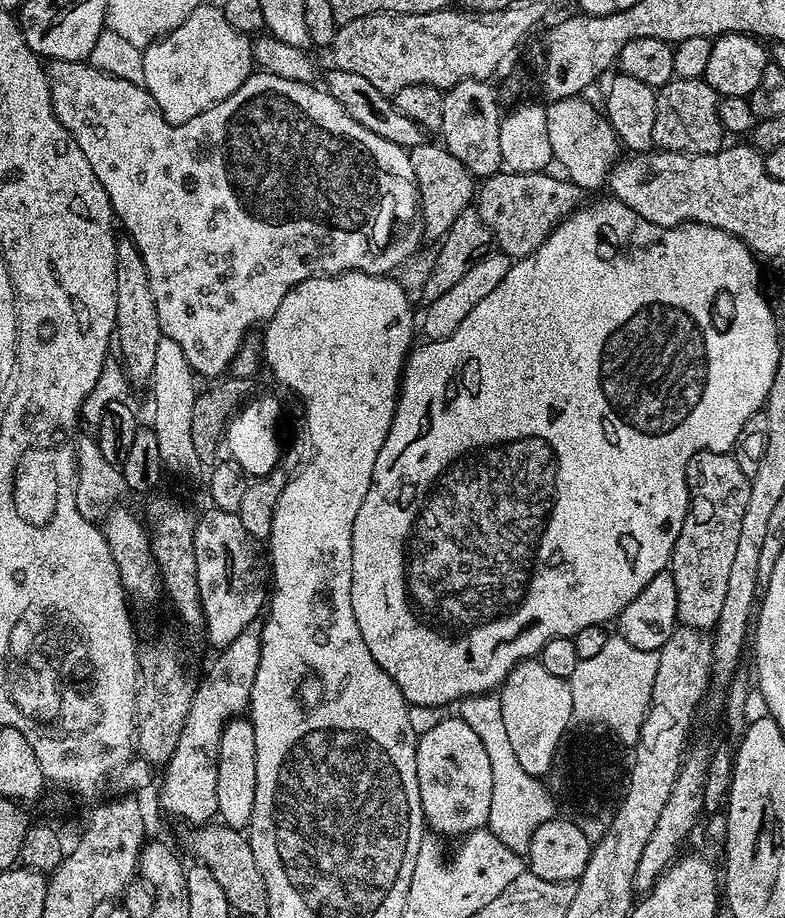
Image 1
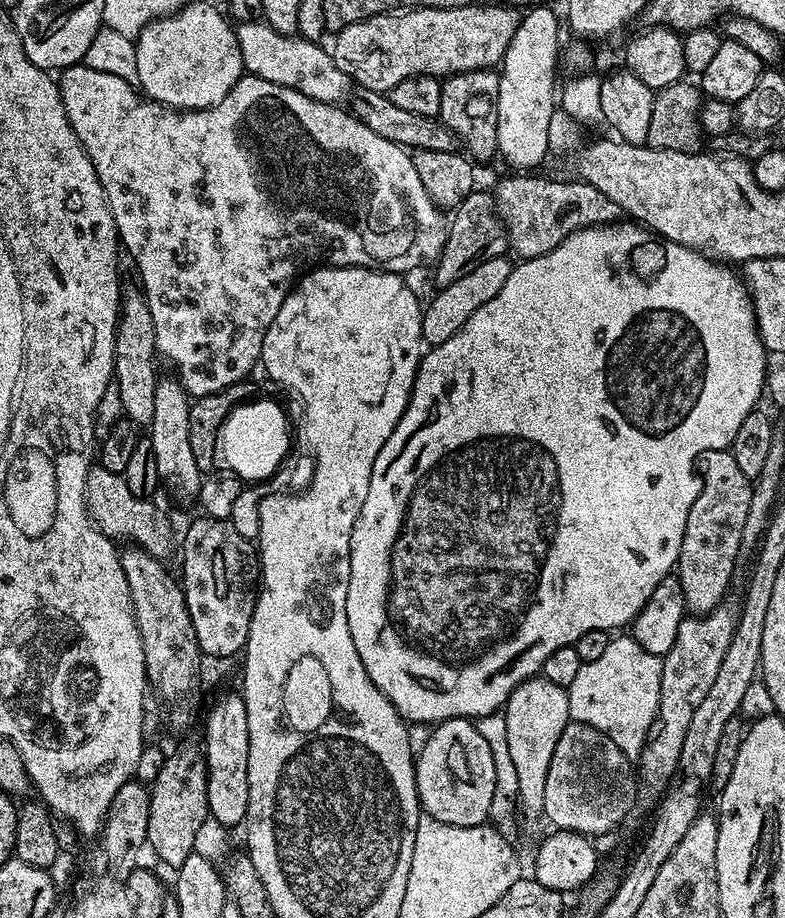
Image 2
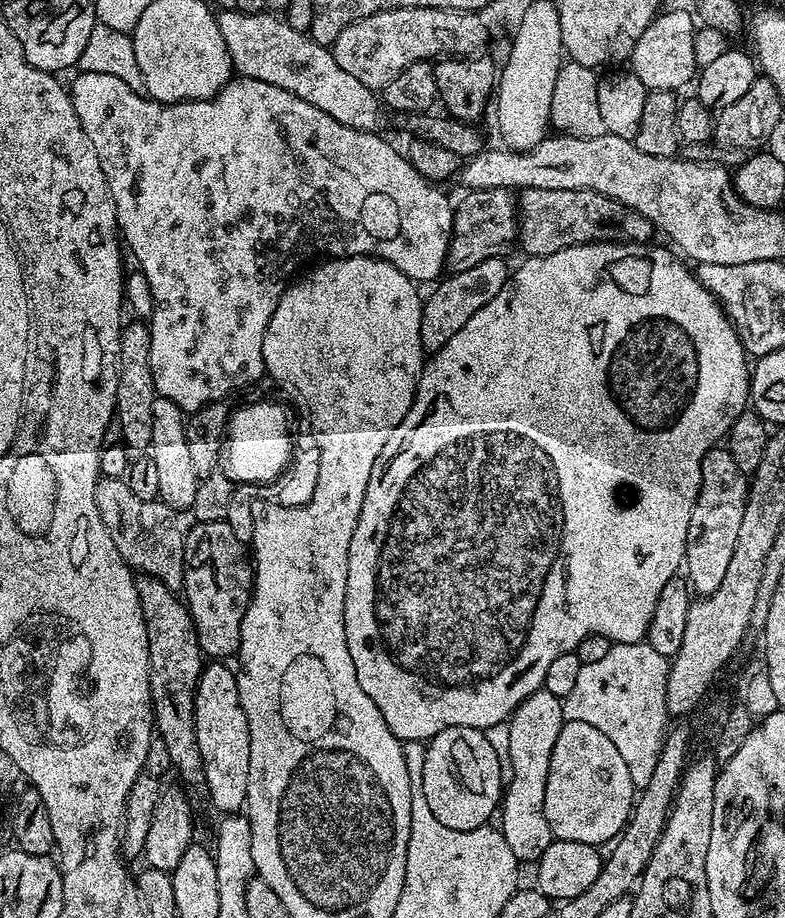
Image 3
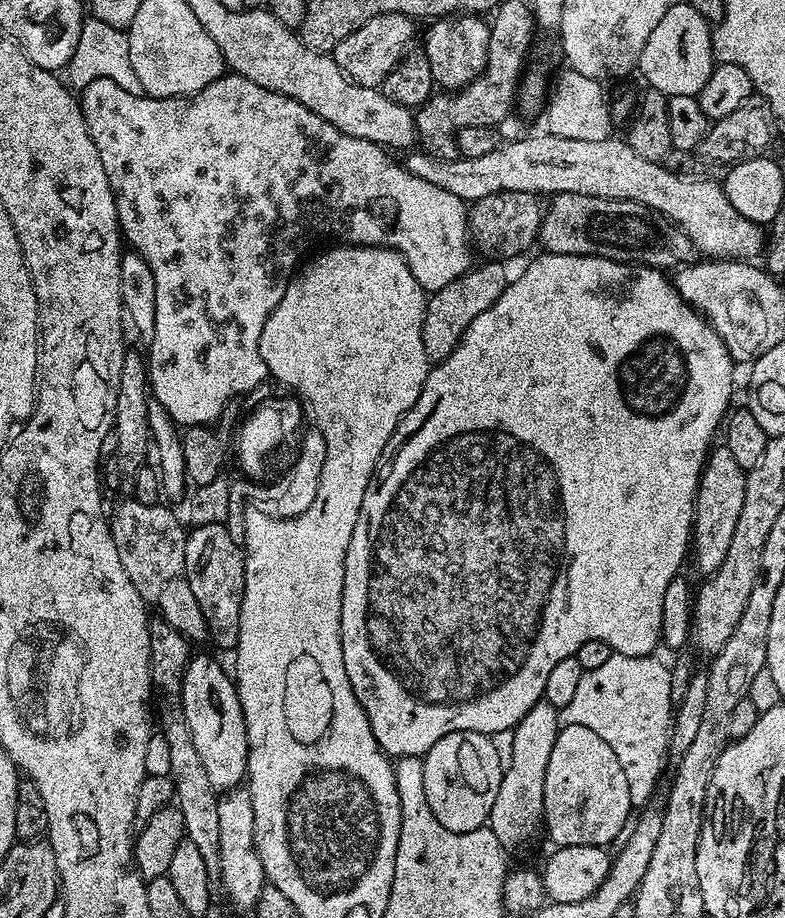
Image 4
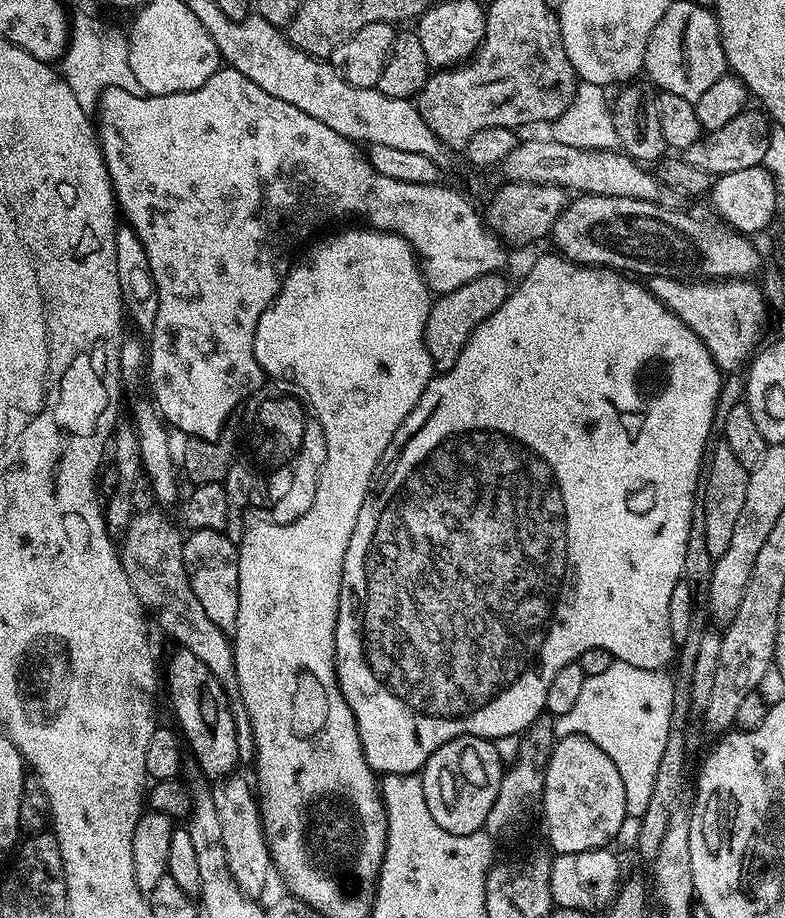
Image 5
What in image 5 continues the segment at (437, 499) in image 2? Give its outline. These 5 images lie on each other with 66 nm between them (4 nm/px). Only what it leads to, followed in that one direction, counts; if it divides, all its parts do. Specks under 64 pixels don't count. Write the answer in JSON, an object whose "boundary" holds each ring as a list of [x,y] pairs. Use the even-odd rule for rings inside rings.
{"boundary":[[[559,254],[540,256],[532,264],[532,269],[520,280],[520,285],[509,291],[506,302],[490,314],[473,330],[472,336],[466,342],[462,354],[454,362],[449,372],[433,375],[418,406],[410,410],[410,414],[398,426],[394,438],[390,438],[390,446],[382,454],[372,478],[372,486],[368,497],[362,502],[362,510],[358,510],[358,518],[354,522],[354,534],[350,534],[350,546],[346,546],[344,569],[340,579],[340,605],[336,615],[336,677],[340,683],[342,694],[350,706],[356,719],[358,734],[362,742],[364,757],[373,772],[416,772],[419,773],[424,763],[434,754],[436,748],[450,742],[455,736],[483,736],[485,740],[495,742],[503,736],[520,736],[528,731],[535,720],[541,719],[545,711],[546,690],[550,690],[550,682],[554,674],[562,670],[562,666],[579,661],[582,654],[591,648],[610,650],[616,660],[626,662],[630,666],[638,666],[642,670],[664,670],[673,663],[674,641],[670,634],[670,594],[674,594],[674,586],[682,582],[680,576],[684,572],[684,563],[688,560],[688,539],[692,536],[692,511],[698,508],[698,485],[702,480],[702,465],[706,460],[706,449],[709,447],[708,435],[712,432],[712,419],[716,416],[716,399],[720,396],[720,379],[722,373],[716,367],[710,350],[652,292],[651,287],[644,288],[639,279],[618,272],[615,268],[601,268],[586,264],[573,264]]]}

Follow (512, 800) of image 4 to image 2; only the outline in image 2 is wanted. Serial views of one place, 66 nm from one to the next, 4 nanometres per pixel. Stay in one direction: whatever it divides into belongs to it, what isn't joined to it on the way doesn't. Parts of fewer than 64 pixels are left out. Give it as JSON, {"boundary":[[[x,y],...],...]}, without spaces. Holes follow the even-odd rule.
{"boundary":[[[537,674],[514,689],[502,711],[506,718],[506,742],[510,746],[510,759],[514,762],[514,771],[518,773],[519,813],[527,814],[532,820],[543,821],[547,770],[550,769],[558,738],[569,722],[568,689],[554,686],[554,682]]]}

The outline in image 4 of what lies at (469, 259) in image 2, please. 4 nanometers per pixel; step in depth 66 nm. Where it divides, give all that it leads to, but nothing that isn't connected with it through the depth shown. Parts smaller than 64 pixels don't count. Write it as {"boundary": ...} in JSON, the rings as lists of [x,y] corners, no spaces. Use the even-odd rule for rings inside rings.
{"boundary":[[[499,192],[486,194],[486,198],[471,201],[468,208],[468,235],[477,253],[485,252],[488,258],[504,258],[500,256],[516,256],[527,250],[531,244],[537,243],[540,235],[540,223],[544,217],[545,205],[540,204],[541,197],[534,192]]]}

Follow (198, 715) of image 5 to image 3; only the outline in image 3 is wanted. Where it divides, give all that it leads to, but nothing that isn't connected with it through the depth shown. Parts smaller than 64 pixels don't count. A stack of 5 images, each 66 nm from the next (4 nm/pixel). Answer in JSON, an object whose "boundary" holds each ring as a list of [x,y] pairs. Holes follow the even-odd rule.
{"boundary":[[[224,662],[205,663],[196,684],[196,733],[198,750],[202,754],[202,766],[206,770],[207,799],[220,814],[236,814],[245,807],[248,798],[248,779],[250,778],[250,726],[246,722],[246,710],[238,698],[236,672],[227,668]]]}

